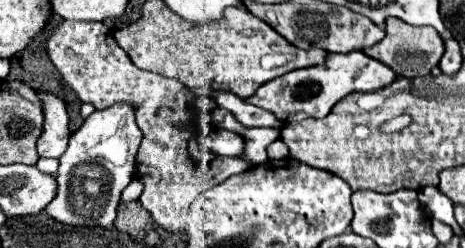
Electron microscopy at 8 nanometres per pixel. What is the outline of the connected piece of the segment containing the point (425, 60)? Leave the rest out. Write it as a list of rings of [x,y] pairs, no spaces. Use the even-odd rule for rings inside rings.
[[[398,18],[386,20],[386,38],[380,44],[374,44],[364,50],[368,56],[382,60],[388,64],[398,76],[416,78],[416,76],[428,76],[434,66],[438,66],[442,54],[444,54],[444,42],[440,34],[432,26],[408,26],[406,22]]]

